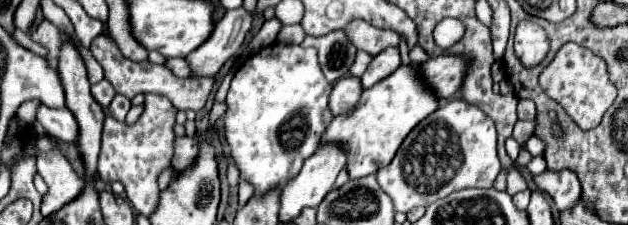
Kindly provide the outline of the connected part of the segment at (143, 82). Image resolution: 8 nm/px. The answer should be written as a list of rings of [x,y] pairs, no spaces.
[[[99,35],[93,45],[91,45],[91,53],[93,57],[99,61],[99,65],[103,67],[105,71],[105,79],[113,85],[113,89],[129,99],[133,99],[137,93],[159,93],[159,95],[165,95],[167,99],[171,99],[171,103],[179,109],[179,111],[185,111],[185,109],[193,109],[193,111],[199,111],[205,101],[207,101],[207,95],[211,91],[211,85],[213,85],[213,79],[177,79],[169,69],[165,69],[163,65],[155,65],[151,61],[131,61],[127,57],[121,55],[121,51],[117,49],[115,41],[111,41],[109,37],[105,35]]]

